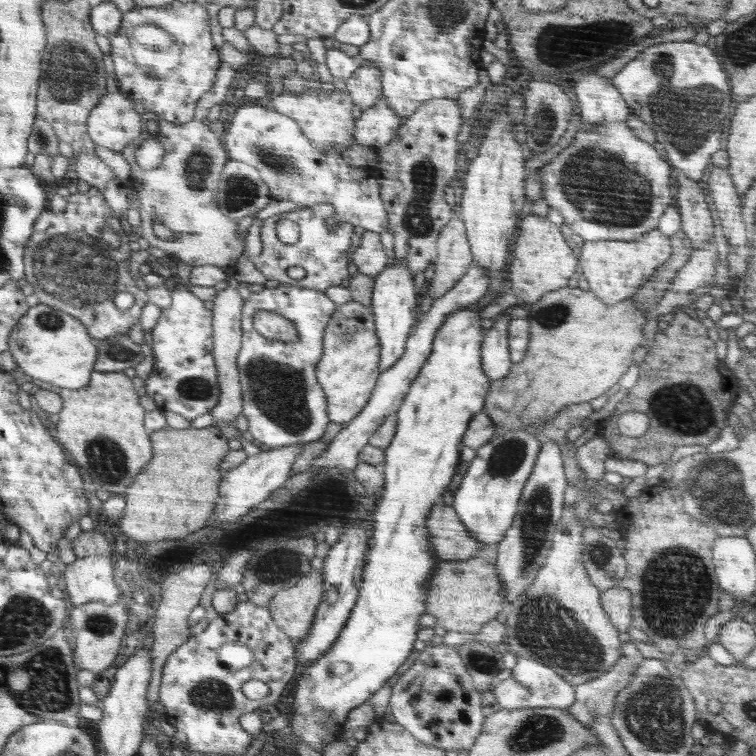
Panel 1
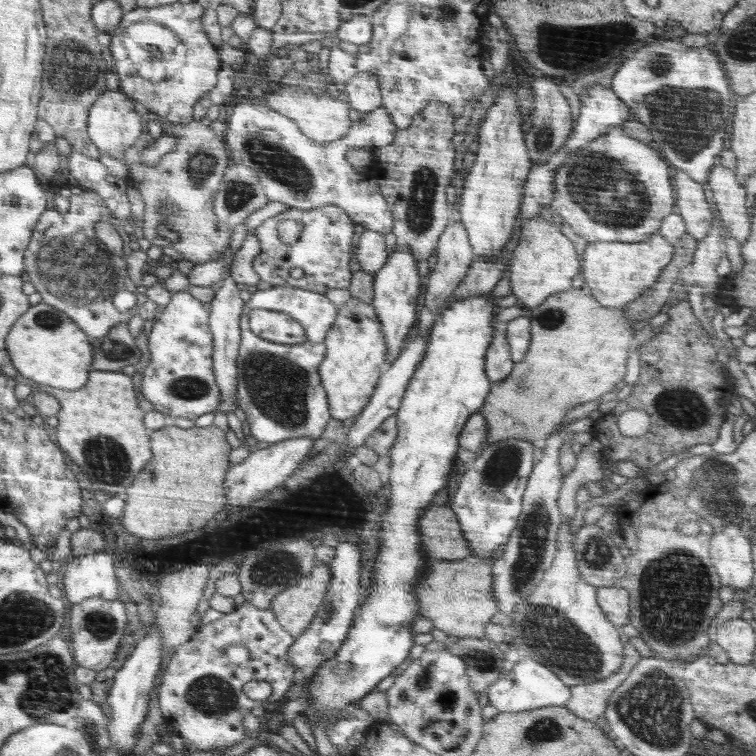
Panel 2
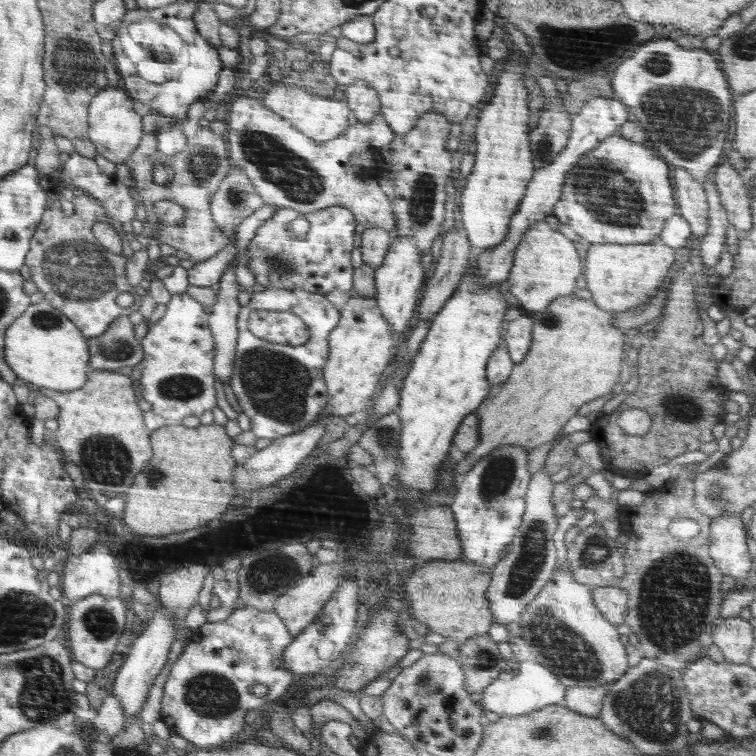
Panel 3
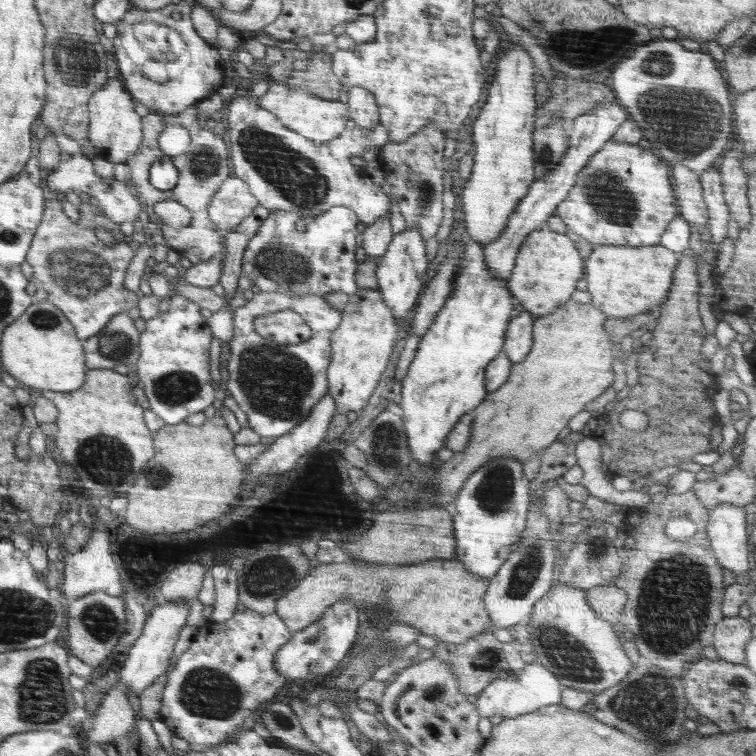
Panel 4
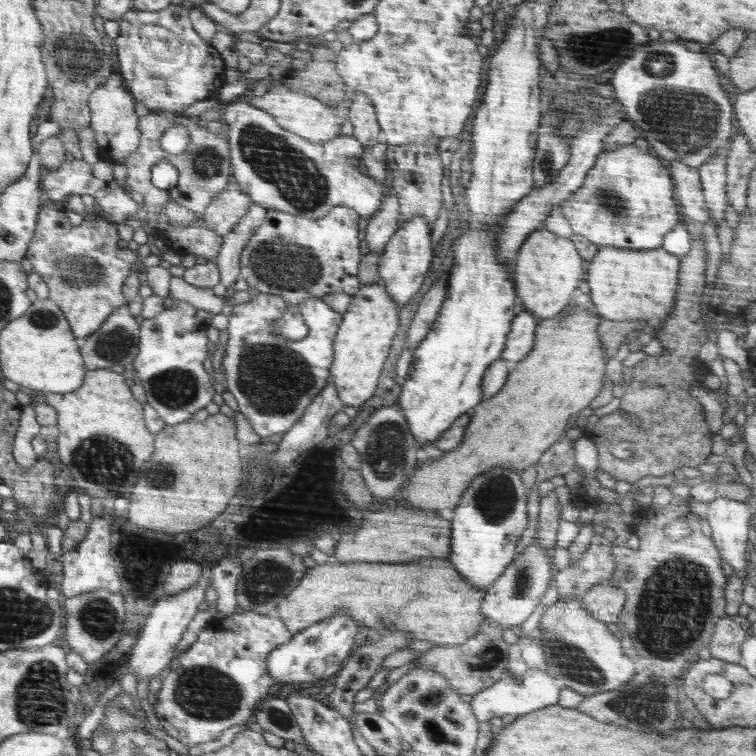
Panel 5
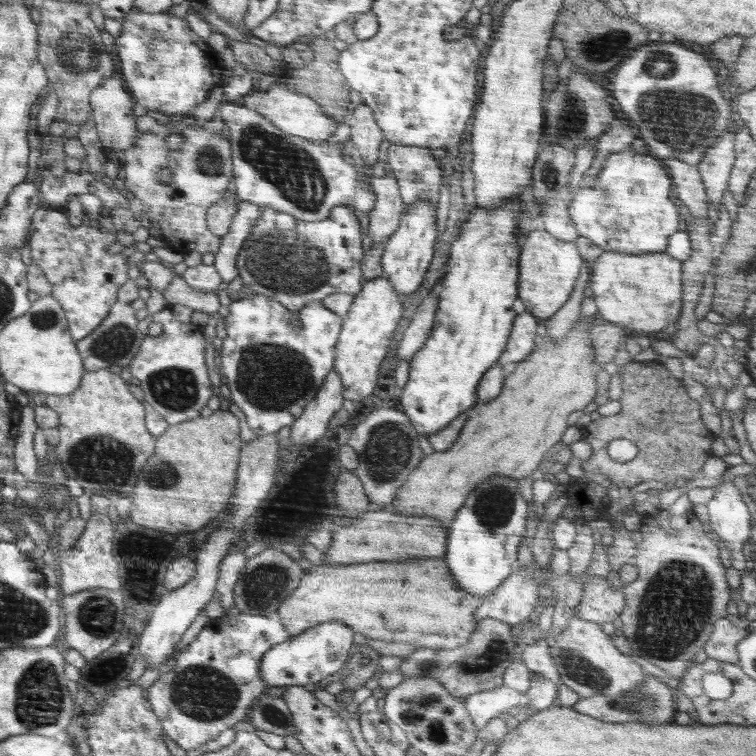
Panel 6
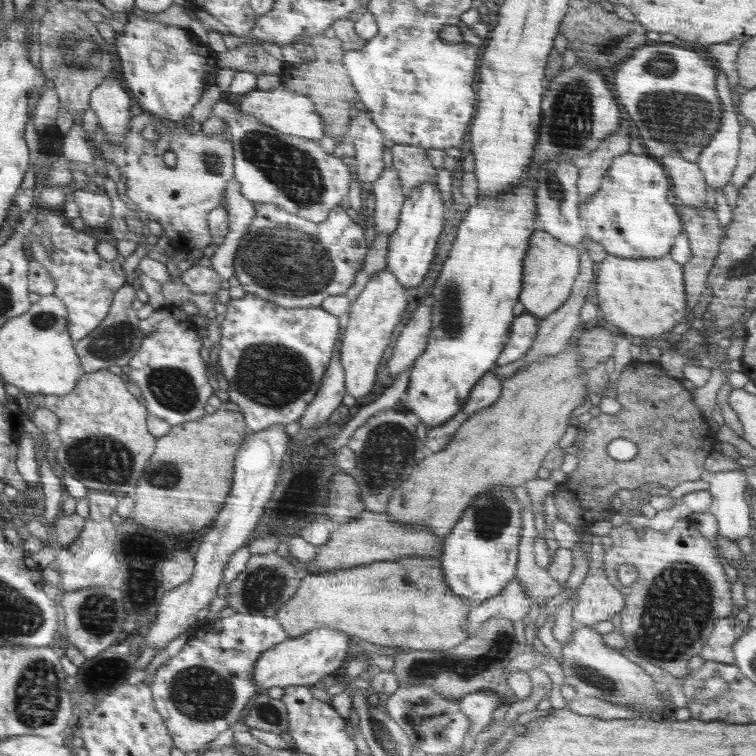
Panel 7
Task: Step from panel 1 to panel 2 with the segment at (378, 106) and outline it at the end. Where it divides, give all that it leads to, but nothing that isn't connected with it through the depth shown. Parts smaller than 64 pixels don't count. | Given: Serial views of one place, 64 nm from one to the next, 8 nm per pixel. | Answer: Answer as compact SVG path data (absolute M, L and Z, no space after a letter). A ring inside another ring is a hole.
M254 97L236 99L234 114L230 116L228 129L224 133L225 142L233 163L242 164L250 168L257 176L262 189L266 191L268 201L276 200L278 202L290 205L302 210L315 209L326 205L340 207L351 216L352 222L364 227L365 231L375 231L382 235L388 235L395 229L395 218L391 212L390 206L383 194L383 188L376 178L369 176L368 173L356 172L352 164L348 164L346 154L356 147L365 147L377 149L390 145L395 141L395 135L398 133L396 124L391 118L390 111L381 107L377 110L365 114L358 122L351 127L347 137L340 141L330 142L328 145L320 146L307 138L299 130L298 124L294 120L279 114L270 107L261 105L261 102Z

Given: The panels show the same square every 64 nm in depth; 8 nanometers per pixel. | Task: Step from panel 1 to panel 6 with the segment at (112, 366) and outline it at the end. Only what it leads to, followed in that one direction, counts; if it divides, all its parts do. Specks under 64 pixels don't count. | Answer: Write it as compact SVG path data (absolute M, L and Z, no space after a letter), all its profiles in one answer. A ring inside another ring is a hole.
M136 273L120 289L119 301L108 315L104 324L92 333L90 337L79 341L80 352L84 355L85 366L89 372L97 372L97 370L108 369L110 366L121 366L129 368L130 364L135 360L136 355L143 348L145 334L141 331L141 321L136 317L137 310L132 307L132 302L136 302L140 298L140 286L136 282Z

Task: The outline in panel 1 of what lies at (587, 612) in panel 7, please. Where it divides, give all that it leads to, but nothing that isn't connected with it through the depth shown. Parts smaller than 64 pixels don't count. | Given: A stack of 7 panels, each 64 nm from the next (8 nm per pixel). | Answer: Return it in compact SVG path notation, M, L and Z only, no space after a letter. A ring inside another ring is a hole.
M615 587L603 593L603 610L607 611L610 620L626 635L634 626L634 596L624 587Z

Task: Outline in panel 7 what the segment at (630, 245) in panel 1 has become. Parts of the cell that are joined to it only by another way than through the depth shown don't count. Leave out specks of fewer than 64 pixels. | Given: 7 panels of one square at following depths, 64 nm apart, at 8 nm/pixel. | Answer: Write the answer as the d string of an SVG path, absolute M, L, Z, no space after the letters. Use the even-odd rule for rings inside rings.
M611 254L597 264L594 284L600 319L618 326L623 334L647 339L669 337L684 318L686 271L669 256L662 258L620 258Z

